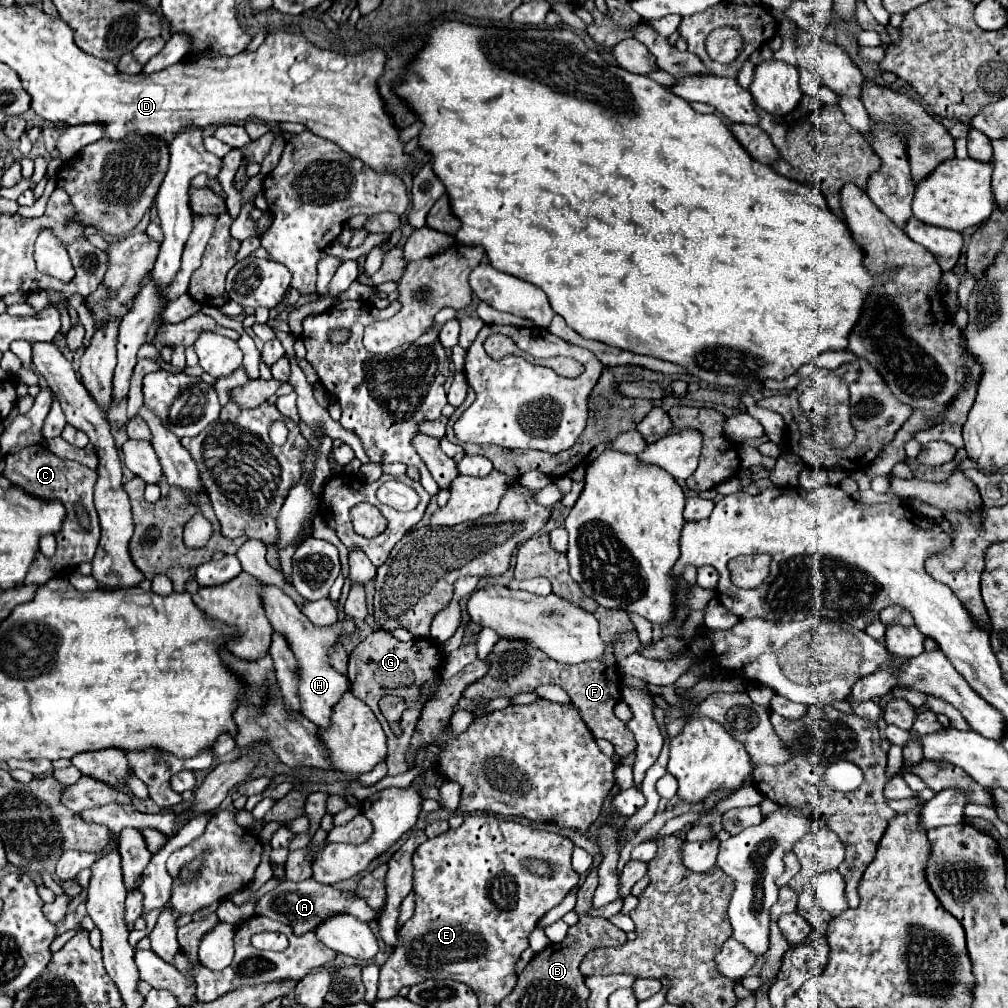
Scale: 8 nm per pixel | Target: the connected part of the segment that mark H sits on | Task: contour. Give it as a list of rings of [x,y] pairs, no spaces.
[[[267,585],[263,589],[263,607],[265,613],[273,625],[273,629],[277,633],[283,633],[283,637],[287,637],[287,643],[291,643],[291,649],[295,653],[295,661],[297,661],[297,675],[299,675],[299,685],[297,685],[297,693],[299,693],[299,701],[301,701],[301,713],[313,721],[319,727],[327,727],[329,725],[329,713],[331,707],[341,699],[341,695],[345,691],[349,691],[347,679],[337,673],[329,663],[329,649],[341,641],[347,635],[353,635],[357,631],[357,625],[349,619],[339,619],[335,625],[327,625],[327,627],[315,627],[311,625],[311,621],[307,621],[307,617],[297,609],[297,605],[293,603],[291,597],[287,597],[279,587]]]

